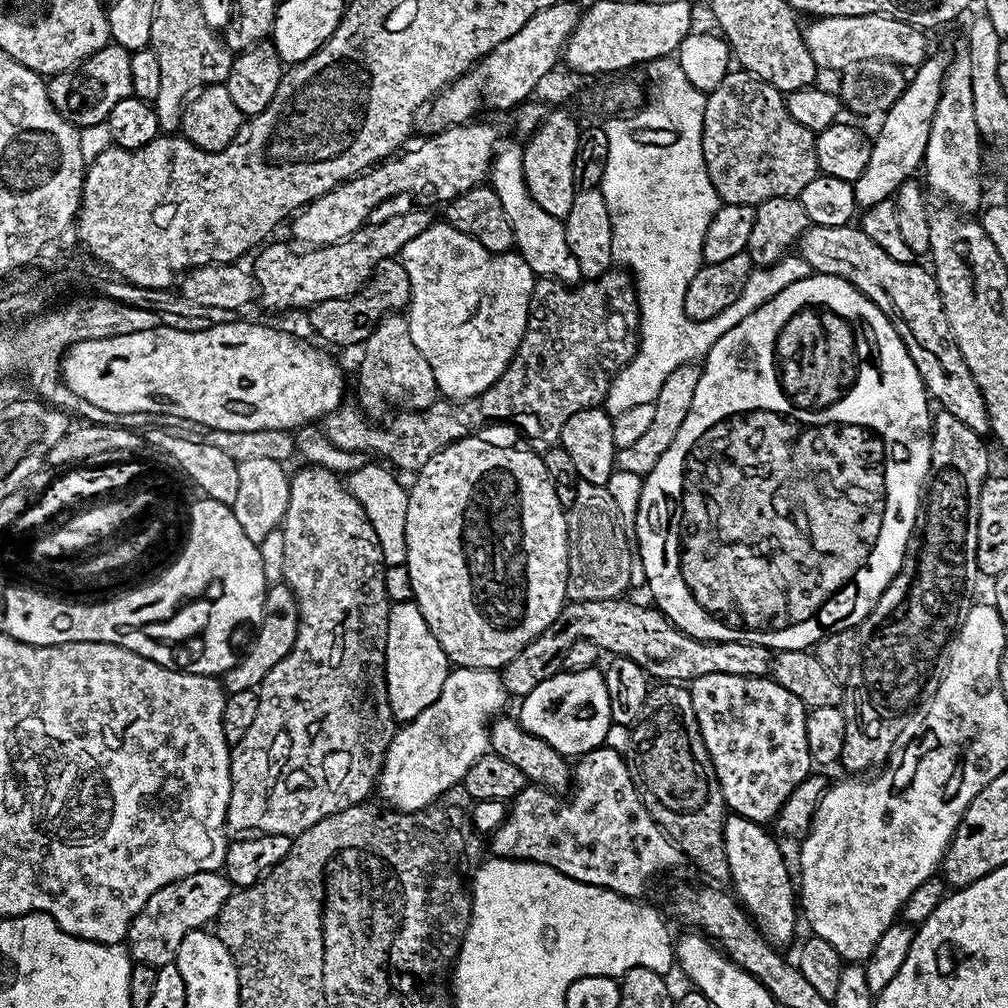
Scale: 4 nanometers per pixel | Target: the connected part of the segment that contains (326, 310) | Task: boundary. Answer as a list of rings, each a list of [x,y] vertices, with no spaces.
[[[393,258],[378,262],[378,266],[372,269],[372,276],[353,296],[318,302],[307,309],[307,313],[311,325],[325,345],[337,344],[340,348],[348,348],[351,344],[363,345],[383,316],[403,313],[407,309],[409,298],[410,278],[403,263]]]

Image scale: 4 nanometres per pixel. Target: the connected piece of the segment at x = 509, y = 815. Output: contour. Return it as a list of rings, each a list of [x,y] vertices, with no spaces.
[[[608,747],[590,750],[575,761],[574,787],[567,798],[538,784],[529,783],[525,786],[510,801],[504,821],[491,833],[491,855],[502,860],[529,860],[532,864],[549,864],[554,870],[566,874],[566,878],[586,882],[590,886],[608,888],[619,896],[629,898],[646,895],[655,876],[682,864],[680,849],[656,825],[654,818],[646,810],[632,781],[627,759]]]

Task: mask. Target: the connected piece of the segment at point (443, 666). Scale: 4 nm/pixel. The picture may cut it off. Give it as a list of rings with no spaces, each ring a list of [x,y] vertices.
[[[412,600],[392,604],[388,609],[388,633],[386,634],[386,662],[384,677],[388,687],[388,701],[393,721],[407,722],[418,718],[426,706],[442,694],[442,686],[450,671],[448,655],[438,646],[438,638],[430,634],[422,610]]]

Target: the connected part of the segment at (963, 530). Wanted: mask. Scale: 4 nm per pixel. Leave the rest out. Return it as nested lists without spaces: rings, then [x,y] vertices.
[[[940,410],[935,413],[932,421],[932,467],[929,471],[926,481],[926,487],[922,492],[922,503],[920,505],[920,514],[916,522],[916,530],[912,534],[912,540],[908,543],[908,552],[904,555],[904,564],[898,570],[898,574],[886,586],[882,598],[872,607],[872,613],[865,618],[862,625],[863,631],[869,632],[864,640],[864,649],[862,650],[862,662],[860,669],[850,681],[850,691],[846,696],[846,707],[844,708],[844,717],[846,718],[846,742],[842,742],[842,754],[840,755],[839,767],[844,767],[848,774],[864,774],[871,764],[883,766],[888,762],[888,755],[896,743],[909,731],[908,723],[915,721],[917,717],[925,711],[927,705],[932,703],[934,694],[938,690],[941,678],[944,677],[946,667],[946,657],[948,649],[952,643],[952,637],[960,631],[960,625],[964,623],[966,614],[972,609],[976,592],[976,580],[980,576],[980,562],[978,553],[980,551],[980,539],[978,538],[978,518],[980,517],[980,495],[982,486],[990,475],[988,469],[988,448],[983,444],[982,436],[974,430],[954,418],[954,414]]]

